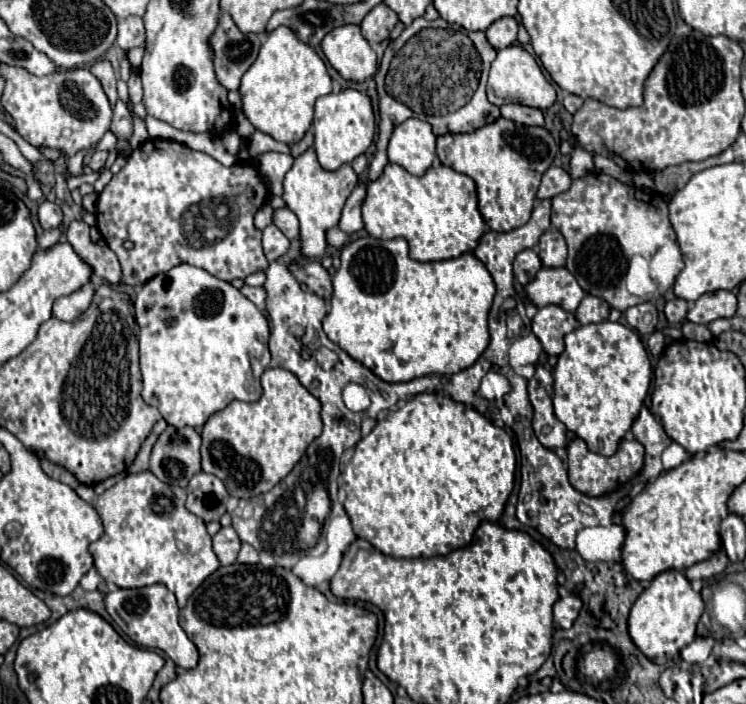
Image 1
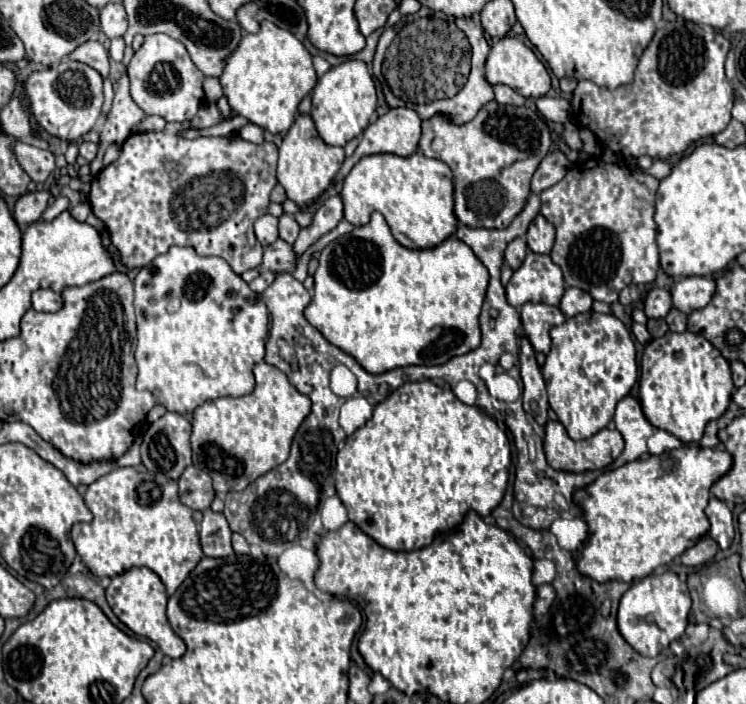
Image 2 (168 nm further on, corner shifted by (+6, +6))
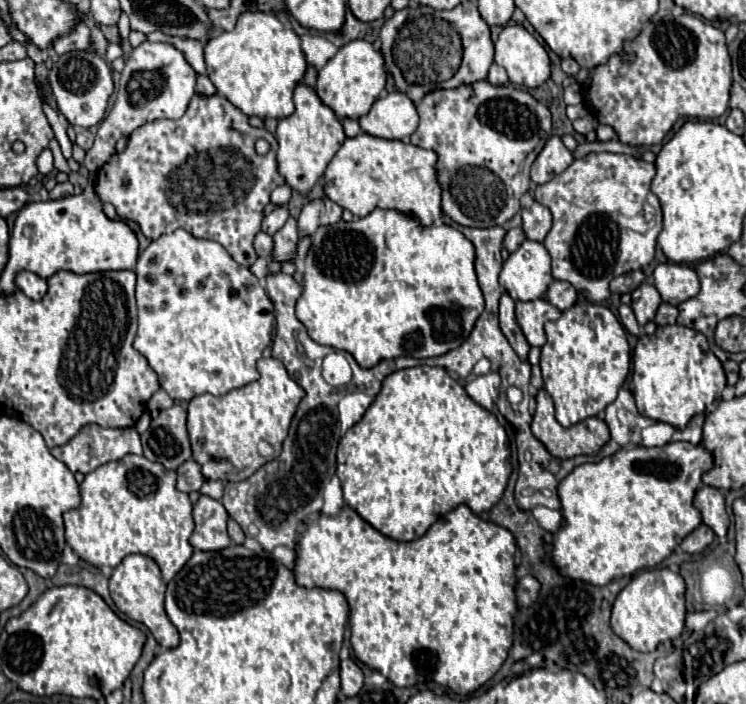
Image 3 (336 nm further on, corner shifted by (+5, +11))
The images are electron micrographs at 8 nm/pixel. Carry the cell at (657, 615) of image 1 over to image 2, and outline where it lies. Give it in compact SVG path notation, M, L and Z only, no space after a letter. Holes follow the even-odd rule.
M673 571L647 575L635 581L621 597L617 611L617 627L625 641L645 657L657 657L671 641L683 637L687 627L687 613L691 607L689 589Z

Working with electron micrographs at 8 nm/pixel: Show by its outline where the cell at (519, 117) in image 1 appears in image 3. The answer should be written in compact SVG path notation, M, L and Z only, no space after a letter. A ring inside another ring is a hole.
M492 64L490 68L490 74L488 74L488 82L494 84L494 86L508 86L508 76L506 76L506 70L498 64Z

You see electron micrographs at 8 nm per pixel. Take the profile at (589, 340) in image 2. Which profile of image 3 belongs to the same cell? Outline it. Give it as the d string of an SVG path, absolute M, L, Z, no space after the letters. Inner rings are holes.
M578 302L564 310L560 320L546 322L544 330L548 342L542 346L540 368L546 392L556 406L556 420L570 428L604 412L630 372L630 344L618 316L606 306Z

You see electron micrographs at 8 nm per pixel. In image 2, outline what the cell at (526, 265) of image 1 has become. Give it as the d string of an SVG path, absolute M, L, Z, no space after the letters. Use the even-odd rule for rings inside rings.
M525 237L513 239L513 241L507 245L507 249L505 249L505 261L507 261L507 265L509 265L513 271L521 265L521 261L525 259L525 255L527 255Z

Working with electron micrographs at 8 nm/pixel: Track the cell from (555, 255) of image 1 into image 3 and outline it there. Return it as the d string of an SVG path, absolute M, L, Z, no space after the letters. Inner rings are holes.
M534 202L530 206L530 210L524 210L522 212L522 230L526 234L528 240L536 240L536 242L544 242L546 234L550 232L552 228L552 216L550 216L550 210L538 202Z

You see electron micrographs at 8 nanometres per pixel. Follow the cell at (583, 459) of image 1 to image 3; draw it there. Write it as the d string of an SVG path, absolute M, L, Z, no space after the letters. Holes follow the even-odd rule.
M540 390L536 394L536 404L538 406L536 406L536 414L534 414L534 420L532 420L532 434L546 446L546 450L554 458L564 460L564 458L574 458L574 456L580 456L580 454L594 456L610 442L610 430L608 430L608 424L602 418L586 418L586 420L574 424L572 428L564 428L554 418L552 398L550 398L550 394L546 390Z

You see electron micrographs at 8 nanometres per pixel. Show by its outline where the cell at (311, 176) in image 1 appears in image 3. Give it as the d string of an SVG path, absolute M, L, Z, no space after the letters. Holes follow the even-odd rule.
M298 84L296 92L294 92L294 104L296 104L294 114L280 120L278 128L276 128L276 140L280 144L278 172L284 176L286 184L292 190L306 194L324 176L326 166L330 164L330 160L334 158L338 148L344 144L346 136L342 130L342 122L334 116L334 112L330 108L326 108L318 100L318 94L312 88Z

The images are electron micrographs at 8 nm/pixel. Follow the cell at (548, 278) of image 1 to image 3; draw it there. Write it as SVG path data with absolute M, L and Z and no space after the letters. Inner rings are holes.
M524 240L520 248L510 254L500 272L500 286L512 300L544 298L552 282L550 254L544 244L532 240Z

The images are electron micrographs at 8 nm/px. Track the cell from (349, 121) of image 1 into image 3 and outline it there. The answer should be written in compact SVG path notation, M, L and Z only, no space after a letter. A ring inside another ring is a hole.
M352 40L346 46L342 46L338 54L332 60L328 60L326 66L318 72L316 94L328 108L334 110L334 114L340 120L344 118L358 120L378 100L378 96L384 90L384 84L386 84L386 72L382 64L382 54L376 52L370 42Z

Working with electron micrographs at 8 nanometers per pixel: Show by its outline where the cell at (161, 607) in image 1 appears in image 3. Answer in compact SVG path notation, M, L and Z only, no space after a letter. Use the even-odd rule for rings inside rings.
M142 554L126 556L114 568L114 572L110 576L110 596L116 604L116 608L120 612L124 612L128 618L142 622L152 632L152 636L158 640L158 644L164 650L168 650L168 648L176 648L180 644L180 636L178 636L178 630L174 628L174 624L166 616L164 592L166 592L166 584L162 580L158 564L152 558L142 556Z

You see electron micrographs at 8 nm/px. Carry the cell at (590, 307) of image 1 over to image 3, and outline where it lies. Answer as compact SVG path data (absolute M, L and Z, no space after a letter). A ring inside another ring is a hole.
M554 280L546 292L546 300L552 302L556 308L560 310L568 310L576 304L578 300L578 294L576 294L576 288L572 284L566 284L566 282L560 282L560 280Z

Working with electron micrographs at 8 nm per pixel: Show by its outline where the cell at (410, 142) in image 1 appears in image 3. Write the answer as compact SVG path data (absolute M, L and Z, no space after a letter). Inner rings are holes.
M390 92L378 98L370 112L358 122L370 136L384 140L408 140L418 126L418 112L406 94Z

